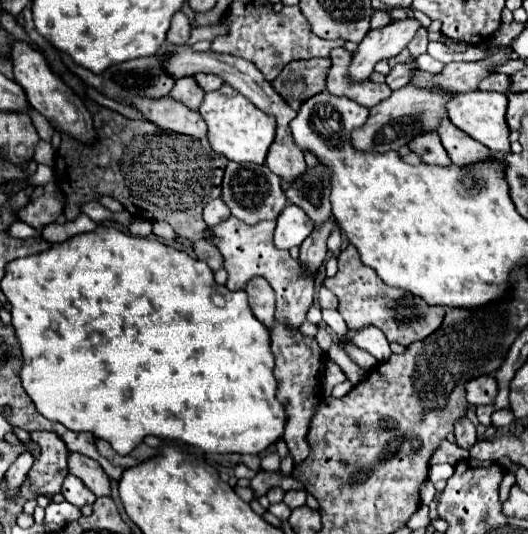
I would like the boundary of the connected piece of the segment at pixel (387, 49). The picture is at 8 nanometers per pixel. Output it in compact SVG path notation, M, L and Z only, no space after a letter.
M415 17L393 19L389 25L381 29L371 29L367 37L359 43L359 49L353 53L353 61L349 69L353 79L355 77L359 81L367 79L373 73L373 65L379 59L389 59L401 53L419 29L421 23Z

